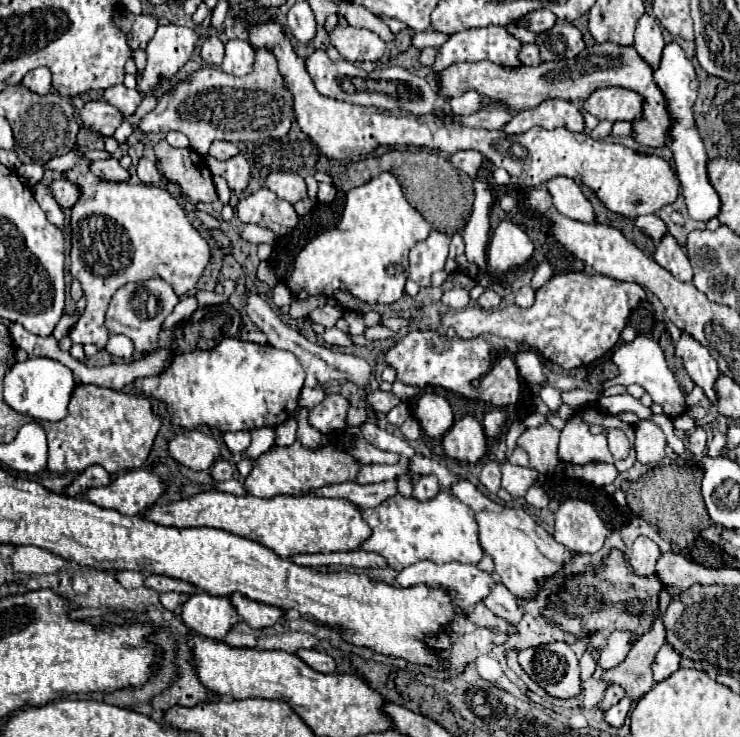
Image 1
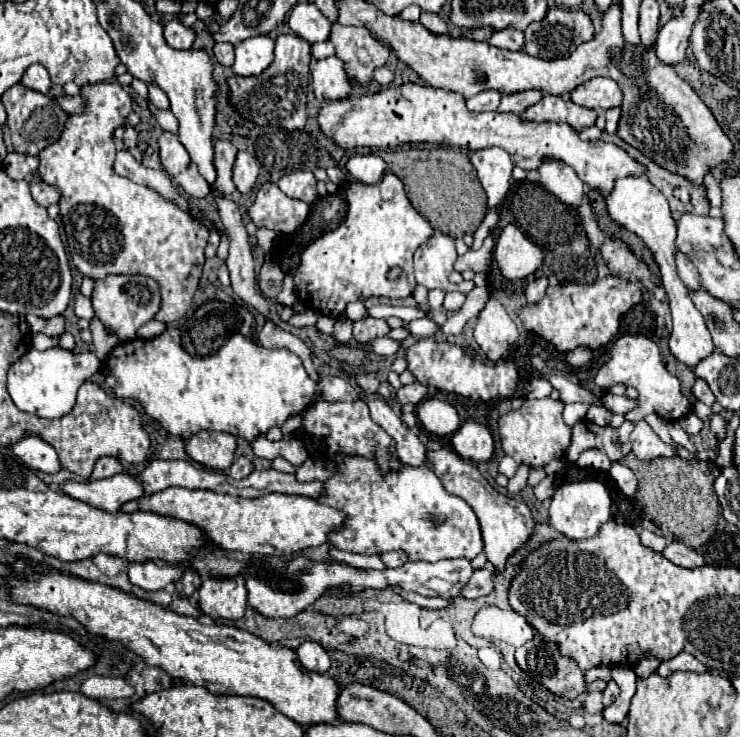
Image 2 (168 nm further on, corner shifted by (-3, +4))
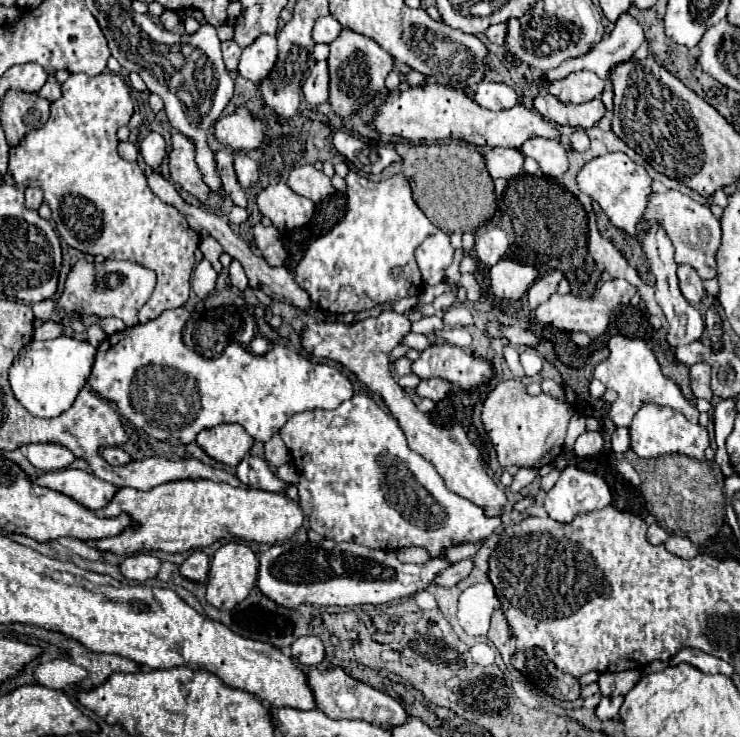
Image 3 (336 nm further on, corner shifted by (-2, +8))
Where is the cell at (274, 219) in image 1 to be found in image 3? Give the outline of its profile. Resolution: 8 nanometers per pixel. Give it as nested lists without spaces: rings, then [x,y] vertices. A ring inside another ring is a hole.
[[[286,182],[264,188],[258,194],[258,208],[262,216],[270,218],[278,232],[288,232],[310,222],[314,214],[314,202],[292,192]]]

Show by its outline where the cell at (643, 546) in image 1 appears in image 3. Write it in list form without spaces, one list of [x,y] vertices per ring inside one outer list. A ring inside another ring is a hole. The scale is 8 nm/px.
[[[650,524],[648,526],[648,542],[650,544],[664,544],[666,538],[668,538],[668,534],[660,524]]]

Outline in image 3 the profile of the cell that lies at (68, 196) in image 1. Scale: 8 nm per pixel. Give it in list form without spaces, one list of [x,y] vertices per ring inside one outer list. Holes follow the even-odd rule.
[[[34,186],[26,188],[26,206],[30,210],[38,210],[42,202],[44,202],[44,196],[42,196],[42,190],[40,188],[34,188]]]

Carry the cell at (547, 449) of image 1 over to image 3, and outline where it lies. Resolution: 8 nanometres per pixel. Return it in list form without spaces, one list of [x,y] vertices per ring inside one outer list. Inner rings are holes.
[[[508,380],[500,382],[488,394],[482,408],[482,422],[498,452],[500,466],[536,468],[540,464],[554,460],[562,452],[566,428],[572,414],[574,410],[566,400],[558,400],[550,394],[528,396],[520,380]]]

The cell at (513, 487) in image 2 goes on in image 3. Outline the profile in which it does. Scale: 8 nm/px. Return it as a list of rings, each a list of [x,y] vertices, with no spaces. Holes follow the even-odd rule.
[[[520,468],[518,474],[514,476],[514,482],[510,486],[512,492],[520,492],[524,486],[528,486],[534,478],[538,476],[538,470],[536,468]]]

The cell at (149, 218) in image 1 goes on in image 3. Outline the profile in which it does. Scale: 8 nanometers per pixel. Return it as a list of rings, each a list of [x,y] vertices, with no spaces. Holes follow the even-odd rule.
[[[70,74],[70,78],[62,84],[62,98],[52,102],[48,122],[40,130],[30,132],[22,140],[22,146],[10,150],[8,170],[16,178],[18,186],[42,188],[44,202],[52,210],[52,220],[56,222],[58,234],[70,248],[90,256],[102,254],[106,260],[136,262],[156,272],[156,290],[140,310],[140,322],[146,324],[148,320],[158,318],[164,310],[174,310],[186,304],[190,294],[190,276],[196,262],[194,252],[200,244],[200,234],[188,226],[186,218],[174,206],[162,202],[150,192],[144,170],[138,164],[126,162],[118,156],[117,130],[128,124],[132,112],[134,104],[130,98],[130,88],[118,74]]]

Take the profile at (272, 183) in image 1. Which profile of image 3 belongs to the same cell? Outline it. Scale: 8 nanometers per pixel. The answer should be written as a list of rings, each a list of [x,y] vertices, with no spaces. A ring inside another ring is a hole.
[[[310,164],[296,166],[290,172],[286,184],[296,194],[300,194],[304,198],[310,198],[312,202],[320,202],[322,198],[326,198],[326,196],[330,196],[334,192],[334,188],[330,184],[330,178],[324,172],[320,172],[314,166],[310,166]]]

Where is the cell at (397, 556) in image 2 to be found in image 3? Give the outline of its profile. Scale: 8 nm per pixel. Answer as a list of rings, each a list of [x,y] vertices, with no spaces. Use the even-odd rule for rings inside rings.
[[[400,548],[400,550],[396,550],[396,558],[400,562],[422,564],[422,562],[430,560],[430,554],[426,554],[426,550],[422,550],[422,548]]]

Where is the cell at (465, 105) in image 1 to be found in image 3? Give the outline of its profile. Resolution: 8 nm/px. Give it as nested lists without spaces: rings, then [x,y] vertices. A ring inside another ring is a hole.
[[[482,80],[474,94],[472,94],[472,100],[482,106],[482,108],[488,108],[488,110],[506,110],[514,104],[518,104],[518,94],[506,86],[506,84],[498,84],[498,82],[488,82],[488,80]]]

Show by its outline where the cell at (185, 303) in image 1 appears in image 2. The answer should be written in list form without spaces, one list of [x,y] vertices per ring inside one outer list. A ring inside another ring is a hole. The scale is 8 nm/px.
[[[151,320],[151,322],[147,322],[147,324],[143,324],[143,326],[139,328],[137,336],[139,336],[139,338],[145,338],[145,340],[151,340],[151,338],[159,336],[161,330],[165,330],[165,326],[163,326],[161,322],[157,322],[157,320]]]

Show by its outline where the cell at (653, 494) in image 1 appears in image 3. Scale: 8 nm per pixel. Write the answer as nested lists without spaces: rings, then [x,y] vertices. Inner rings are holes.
[[[632,450],[622,454],[636,472],[640,474],[640,492],[646,500],[648,512],[660,522],[660,526],[670,534],[688,536],[696,545],[701,545],[716,536],[720,524],[724,522],[724,490],[718,484],[708,462],[688,458],[684,454],[666,454],[658,458],[638,458]]]

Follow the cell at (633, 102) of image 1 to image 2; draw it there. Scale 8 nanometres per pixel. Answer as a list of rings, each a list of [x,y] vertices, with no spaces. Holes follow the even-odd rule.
[[[591,78],[583,84],[579,84],[577,88],[571,90],[569,100],[585,106],[585,108],[593,108],[593,110],[609,110],[615,106],[621,106],[623,94],[617,86],[615,80],[611,78]]]

